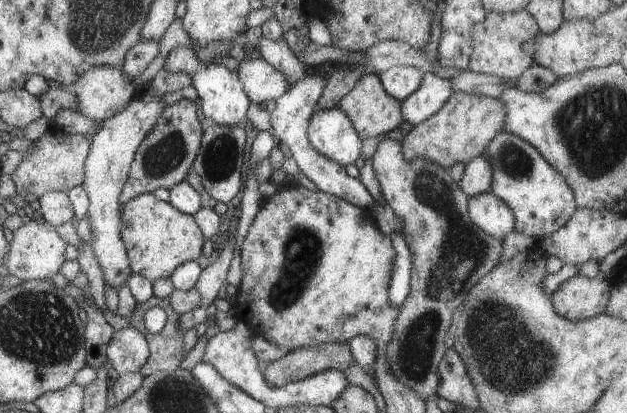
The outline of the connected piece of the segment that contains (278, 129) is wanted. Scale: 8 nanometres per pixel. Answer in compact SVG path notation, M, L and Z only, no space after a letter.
M317 70L304 74L294 85L290 87L286 94L277 99L276 106L272 111L272 130L282 143L286 143L290 148L291 157L295 159L300 171L316 184L321 192L341 197L352 202L361 208L374 209L376 203L368 189L362 184L359 178L348 175L345 166L337 161L322 155L311 144L307 134L307 127L312 114L315 112L317 101L322 97L324 88L327 86L327 76Z

